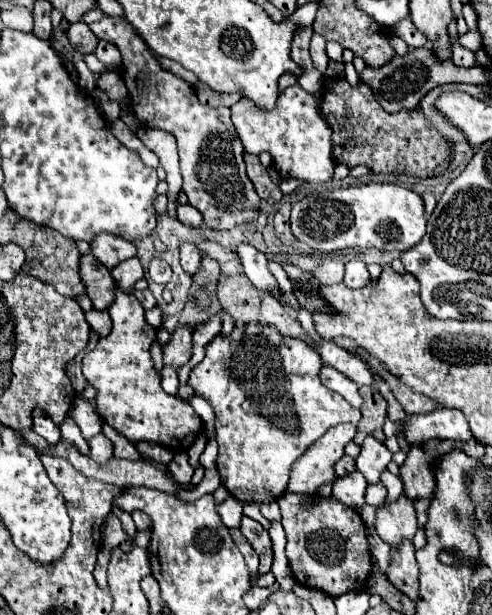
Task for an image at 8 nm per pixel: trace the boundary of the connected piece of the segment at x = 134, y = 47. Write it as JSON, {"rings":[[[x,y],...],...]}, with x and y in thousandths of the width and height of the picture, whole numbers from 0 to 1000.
{"rings":[[[211,26],[203,36],[187,36],[183,49],[203,65],[220,65],[244,78],[264,169],[289,205],[329,208],[358,221],[366,280],[374,289],[370,309],[378,312],[382,328],[407,341],[415,361],[431,374],[467,374],[520,361],[528,325],[496,276],[496,241],[476,215],[476,202],[467,198],[467,176],[427,176],[407,169],[386,137],[325,111],[293,65],[256,33]]]}

